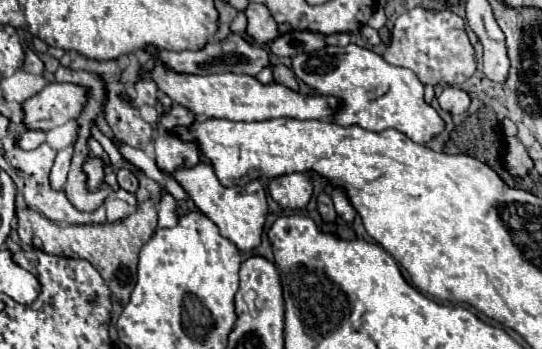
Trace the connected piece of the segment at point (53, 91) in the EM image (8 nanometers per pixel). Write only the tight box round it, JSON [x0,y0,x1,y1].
[26,83,88,131]

